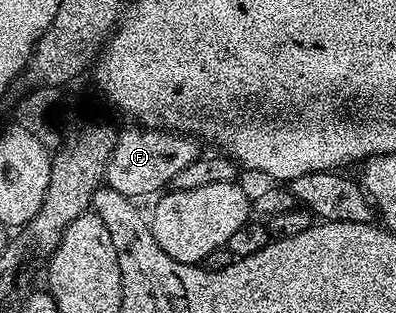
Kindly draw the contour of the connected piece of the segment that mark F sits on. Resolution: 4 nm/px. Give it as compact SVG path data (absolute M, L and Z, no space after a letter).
M130 127L134 129L121 130L118 133L116 147L110 152L105 188L118 191L120 195L131 199L146 197L149 193L158 195L163 192L192 163L199 157L199 142L189 135L183 135L169 129L148 129L145 127Z

